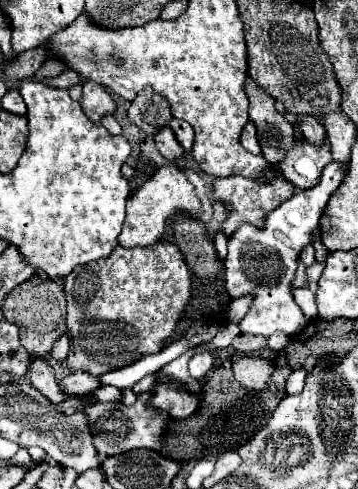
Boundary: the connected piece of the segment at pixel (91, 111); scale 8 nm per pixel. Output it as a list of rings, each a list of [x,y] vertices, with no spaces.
[[[90,80],[84,82],[84,86],[82,86],[80,106],[92,122],[100,122],[104,116],[114,114],[118,108],[116,102],[112,100],[112,96],[106,92],[106,88],[96,82],[90,82]]]

